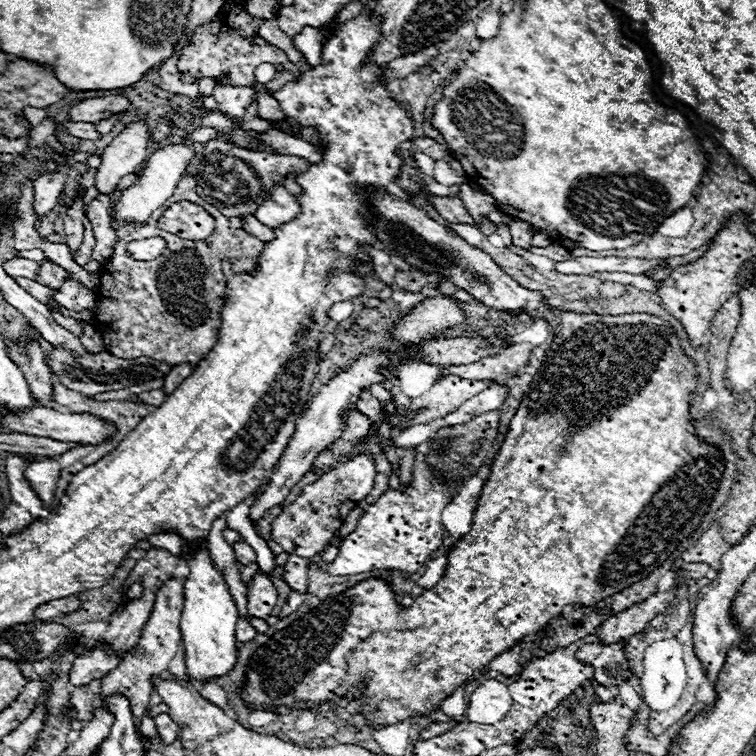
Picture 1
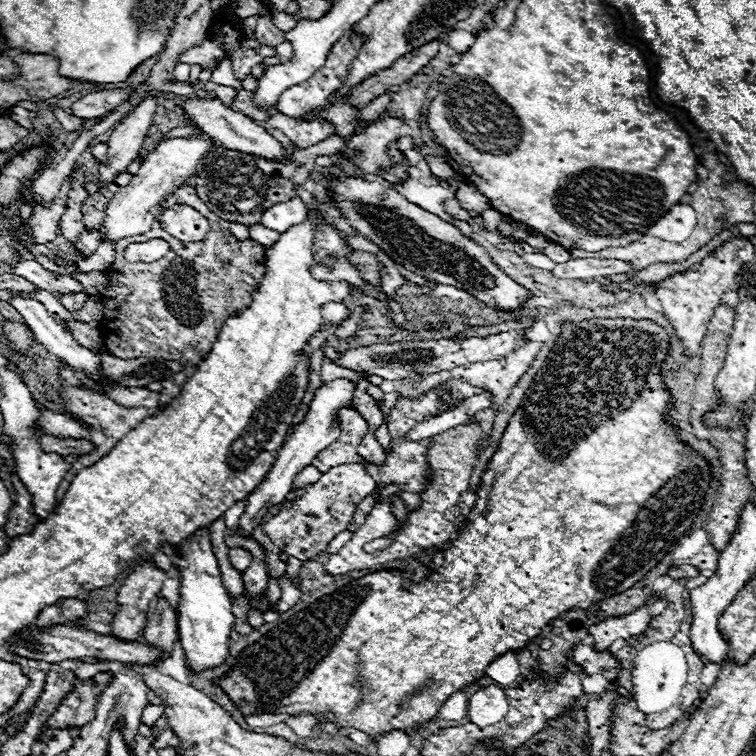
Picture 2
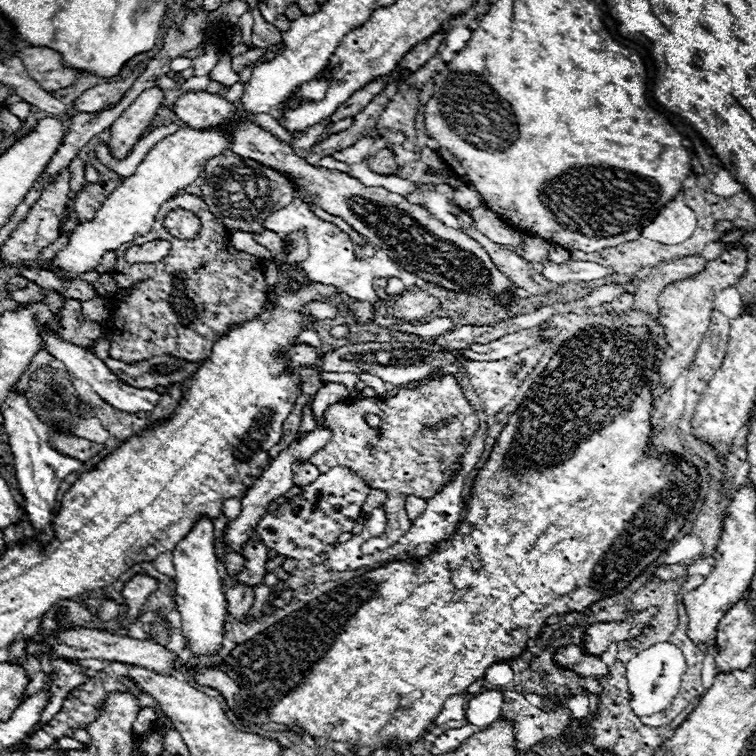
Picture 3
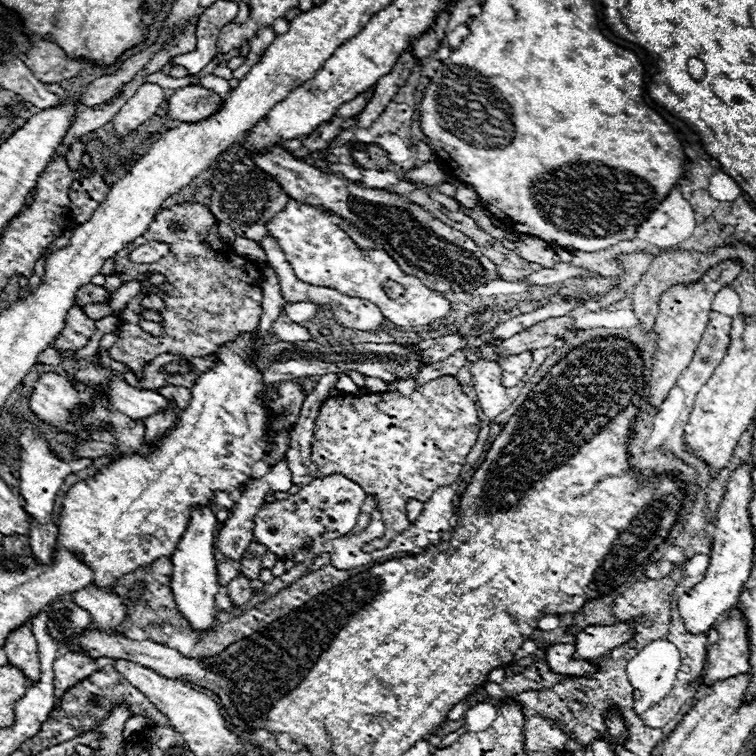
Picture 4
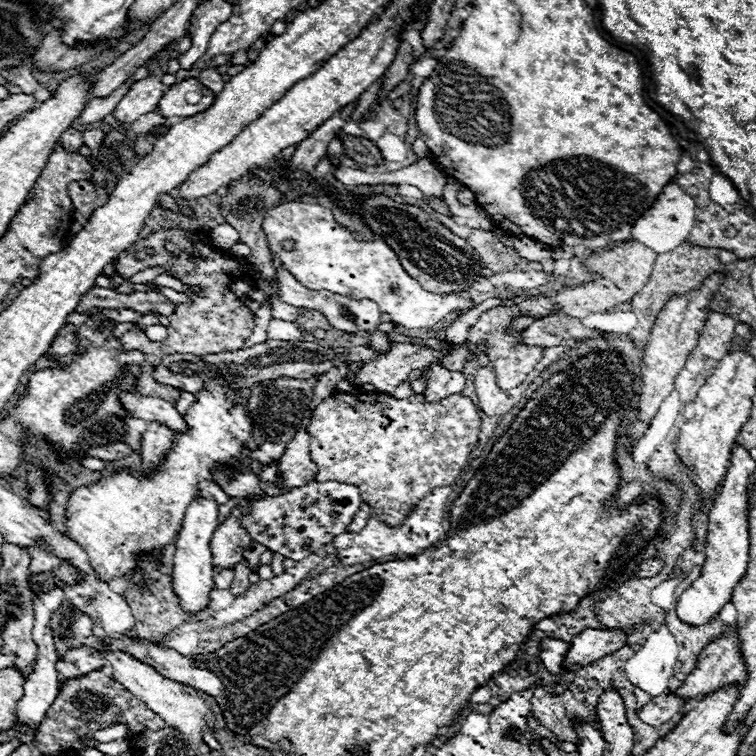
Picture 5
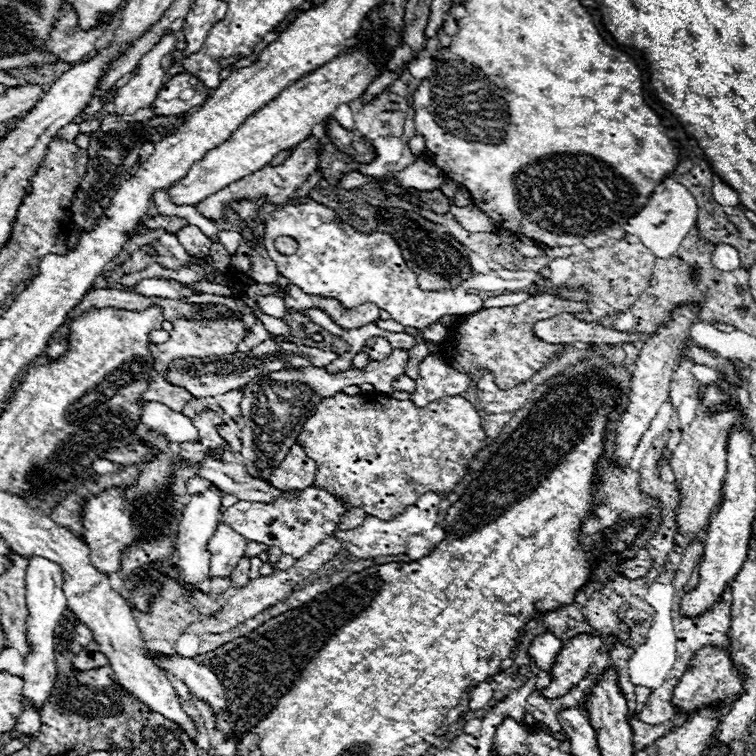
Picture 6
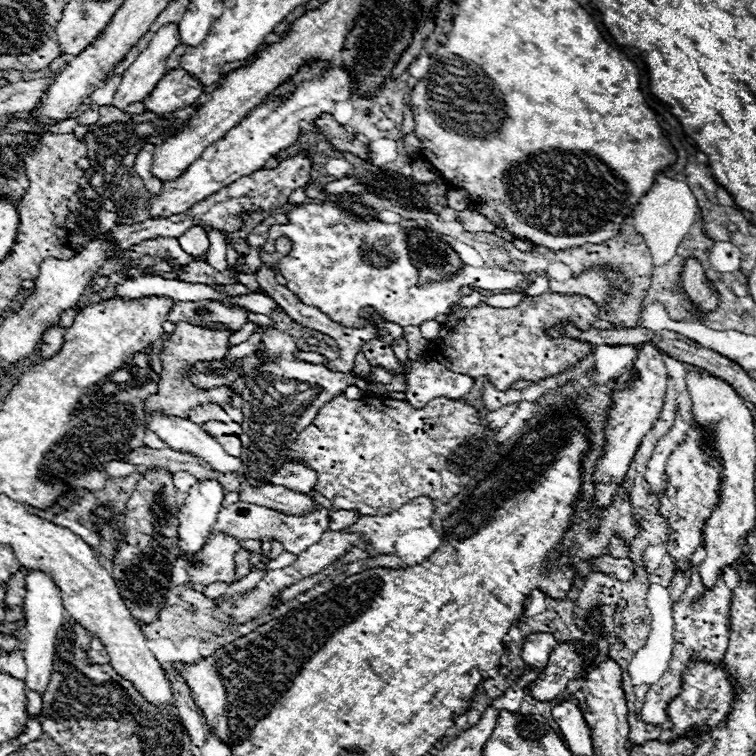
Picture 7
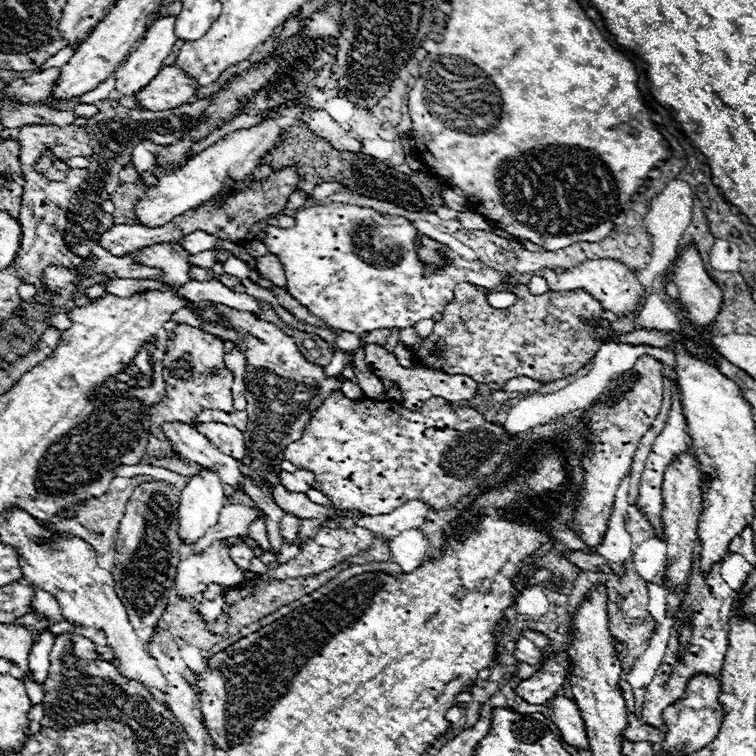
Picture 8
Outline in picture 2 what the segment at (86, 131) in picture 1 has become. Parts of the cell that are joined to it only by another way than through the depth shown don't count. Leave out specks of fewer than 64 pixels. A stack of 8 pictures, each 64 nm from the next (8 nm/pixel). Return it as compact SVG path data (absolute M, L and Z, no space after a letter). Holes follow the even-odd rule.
M54 108L54 114L56 114L58 122L62 124L62 128L64 128L68 134L70 134L70 132L78 132L78 130L82 130L82 120L80 120L80 118L76 118L76 116L64 112L62 108Z

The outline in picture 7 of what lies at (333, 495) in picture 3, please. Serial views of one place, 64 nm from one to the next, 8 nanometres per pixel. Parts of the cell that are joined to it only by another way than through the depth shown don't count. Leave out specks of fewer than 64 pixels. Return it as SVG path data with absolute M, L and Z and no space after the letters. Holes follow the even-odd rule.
M236 502L230 506L224 506L218 512L218 522L212 526L212 534L216 532L228 532L240 540L266 540L266 542L280 542L284 546L286 552L292 554L300 554L304 552L304 548L316 544L316 540L320 540L320 536L324 532L328 532L330 526L330 510L316 504L316 510L310 514L302 514L302 516L290 516L286 512L280 510L272 510L272 508L264 508L258 504L248 504L248 502Z

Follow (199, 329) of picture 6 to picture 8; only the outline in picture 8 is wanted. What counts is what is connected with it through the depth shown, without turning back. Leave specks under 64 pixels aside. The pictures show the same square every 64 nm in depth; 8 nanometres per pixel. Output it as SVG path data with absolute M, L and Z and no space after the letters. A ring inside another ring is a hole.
M178 324L174 330L174 338L168 340L166 356L164 356L164 384L166 384L166 396L162 402L154 404L150 408L152 428L150 432L156 434L160 440L166 440L166 436L160 432L162 422L194 422L194 416L208 408L218 408L224 412L232 410L232 372L224 366L224 340L196 330L188 324Z

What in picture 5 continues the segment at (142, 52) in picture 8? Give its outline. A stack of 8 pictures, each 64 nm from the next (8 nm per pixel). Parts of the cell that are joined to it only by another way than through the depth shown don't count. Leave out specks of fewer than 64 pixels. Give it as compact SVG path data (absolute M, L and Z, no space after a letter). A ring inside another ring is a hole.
M156 60L150 66L150 78L138 80L132 90L122 98L122 102L114 110L114 118L120 124L130 124L138 120L142 114L156 112L160 96L164 96L166 86L160 82L162 70L160 70L160 60Z

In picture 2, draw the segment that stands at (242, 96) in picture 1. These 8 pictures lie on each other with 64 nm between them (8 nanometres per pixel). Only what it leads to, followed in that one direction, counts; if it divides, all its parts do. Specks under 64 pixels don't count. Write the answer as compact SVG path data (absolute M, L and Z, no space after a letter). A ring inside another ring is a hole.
M199 80L193 84L193 88L195 91L202 89L214 92L216 98L218 98L222 104L228 104L230 108L234 106L234 98L236 98L236 94L238 94L238 88L232 88L232 86L220 86L220 84L214 84L214 82L211 81L203 84Z

